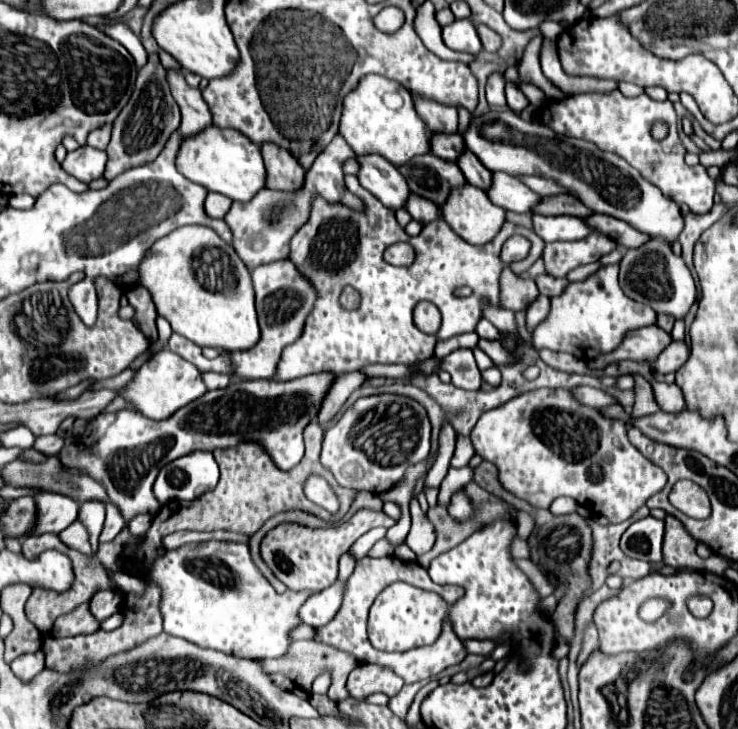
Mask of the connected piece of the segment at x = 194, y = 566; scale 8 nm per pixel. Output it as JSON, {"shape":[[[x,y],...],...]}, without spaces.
{"shape":[[[205,541],[189,543],[181,549],[169,551],[165,559],[157,559],[153,565],[153,581],[163,587],[163,631],[181,639],[187,639],[199,647],[215,649],[225,655],[235,655],[239,659],[279,659],[289,653],[293,643],[291,631],[303,625],[299,617],[301,605],[313,595],[313,591],[285,591],[277,593],[273,585],[255,565],[249,543],[225,543],[225,541]]]}

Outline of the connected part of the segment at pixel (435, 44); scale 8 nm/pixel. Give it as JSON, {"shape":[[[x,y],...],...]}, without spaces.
{"shape":[[[425,1],[419,9],[417,9],[417,17],[415,17],[415,31],[417,35],[423,39],[425,47],[429,51],[433,51],[437,57],[441,59],[453,59],[453,61],[463,61],[463,63],[473,63],[475,57],[469,53],[455,53],[451,51],[443,39],[441,39],[441,27],[435,21],[435,7],[431,1]]]}

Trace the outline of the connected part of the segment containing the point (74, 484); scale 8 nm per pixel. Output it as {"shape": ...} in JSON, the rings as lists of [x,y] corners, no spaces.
{"shape":[[[49,457],[41,465],[13,461],[5,471],[1,471],[7,485],[13,487],[35,487],[41,491],[53,491],[69,495],[71,499],[77,499],[79,503],[97,499],[107,503],[107,493],[103,485],[87,475],[71,475],[61,473],[61,463],[57,457]]]}

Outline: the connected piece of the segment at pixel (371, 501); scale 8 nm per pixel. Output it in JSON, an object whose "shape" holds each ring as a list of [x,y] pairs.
{"shape":[[[359,491],[357,493],[357,499],[353,503],[353,507],[350,508],[347,513],[351,518],[359,509],[371,509],[371,511],[383,511],[383,501],[375,495],[375,493],[369,493],[369,491]]]}

